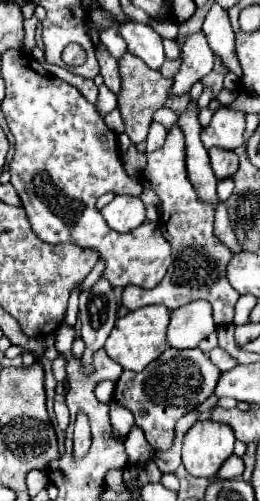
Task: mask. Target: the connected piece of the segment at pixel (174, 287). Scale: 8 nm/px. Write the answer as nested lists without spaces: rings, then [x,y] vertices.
[[[174,125],[166,137],[166,143],[158,151],[146,153],[146,157],[148,165],[142,175],[142,183],[148,189],[154,189],[162,201],[160,229],[164,239],[170,243],[172,263],[164,279],[154,289],[126,287],[122,293],[122,305],[132,311],[162,303],[172,311],[196,299],[206,299],[214,309],[216,325],[230,325],[234,319],[234,305],[240,297],[226,279],[226,267],[234,253],[214,235],[214,207],[202,203],[194,187],[188,183],[184,163],[184,135],[180,127]]]

